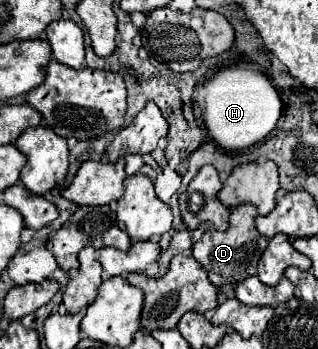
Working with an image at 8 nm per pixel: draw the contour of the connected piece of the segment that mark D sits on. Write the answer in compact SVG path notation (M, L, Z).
M241 204L231 212L229 228L225 232L217 232L215 228L209 228L197 244L193 244L193 256L195 260L209 272L209 280L217 286L217 276L223 276L223 284L237 284L257 272L257 262L267 248L267 238L261 236L255 228L255 216L257 208L253 204Z

